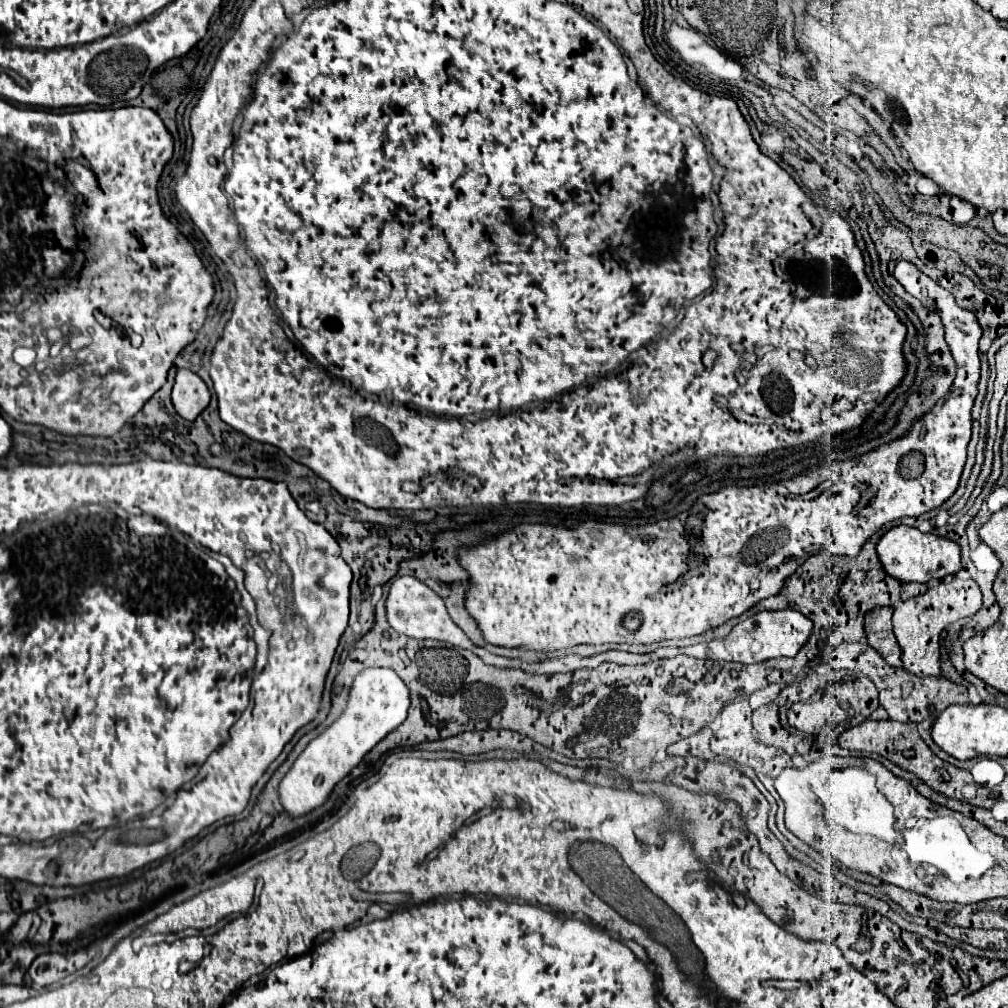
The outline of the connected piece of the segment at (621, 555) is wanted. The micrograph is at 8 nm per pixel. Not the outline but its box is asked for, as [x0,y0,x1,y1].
[457,261,981,651]

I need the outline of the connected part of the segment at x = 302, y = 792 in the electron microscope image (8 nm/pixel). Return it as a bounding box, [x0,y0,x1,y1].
[279,669,409,817]

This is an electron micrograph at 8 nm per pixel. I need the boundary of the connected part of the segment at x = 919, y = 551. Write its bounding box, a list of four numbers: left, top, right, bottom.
[877,525,961,583]

